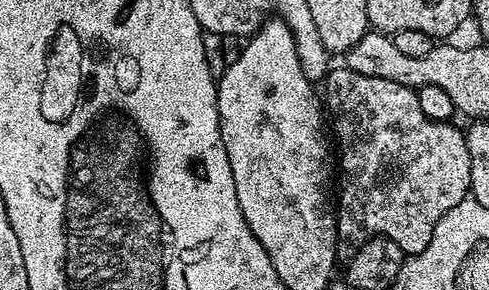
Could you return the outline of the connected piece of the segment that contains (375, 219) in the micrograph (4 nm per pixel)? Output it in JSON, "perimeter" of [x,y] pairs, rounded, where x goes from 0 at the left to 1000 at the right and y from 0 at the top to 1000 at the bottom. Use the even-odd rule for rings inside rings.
{"perimeter":[[[683,228],[667,252],[663,300],[667,300],[667,331],[663,317],[663,372],[671,390],[673,424],[679,431],[679,469],[687,486],[689,534],[691,524],[699,534],[695,607],[699,593],[701,710],[716,728],[716,745],[728,769],[742,772],[751,786],[751,803],[791,817],[820,848],[834,848],[838,841],[836,866],[840,872],[867,862],[879,834],[888,779],[900,766],[900,752],[908,752],[908,738],[916,738],[916,724],[924,724],[924,710],[933,710],[943,690],[955,686],[961,662],[961,534],[957,531],[957,503],[953,500],[953,455],[947,445],[926,441],[930,431],[920,421],[877,414],[867,393],[867,379],[859,379],[853,314],[845,303],[826,303],[820,290],[804,290],[800,276],[761,269],[759,262],[730,262],[718,234],[706,228],[693,228],[691,234],[691,228]]]}

